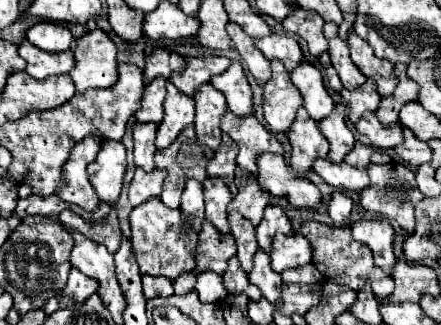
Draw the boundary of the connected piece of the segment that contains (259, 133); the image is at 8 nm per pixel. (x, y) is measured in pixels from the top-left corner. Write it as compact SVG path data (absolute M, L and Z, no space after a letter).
M227 112L221 118L221 130L231 136L231 140L239 146L237 154L237 166L247 170L253 178L257 178L259 166L255 166L255 158L265 152L283 154L281 142L275 138L273 132L265 130L255 116L237 118L233 112Z

